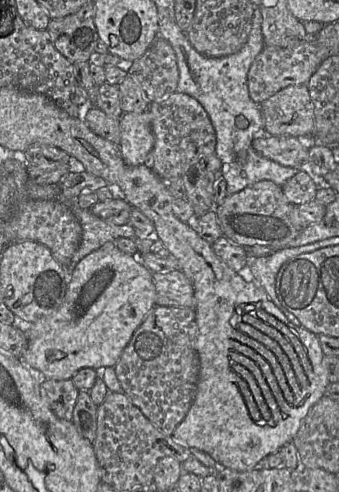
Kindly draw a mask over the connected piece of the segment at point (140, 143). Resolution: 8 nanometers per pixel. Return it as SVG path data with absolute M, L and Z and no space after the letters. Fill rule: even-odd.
M148 109L141 113L123 113L119 127L119 150L123 160L131 166L145 164L155 140Z

